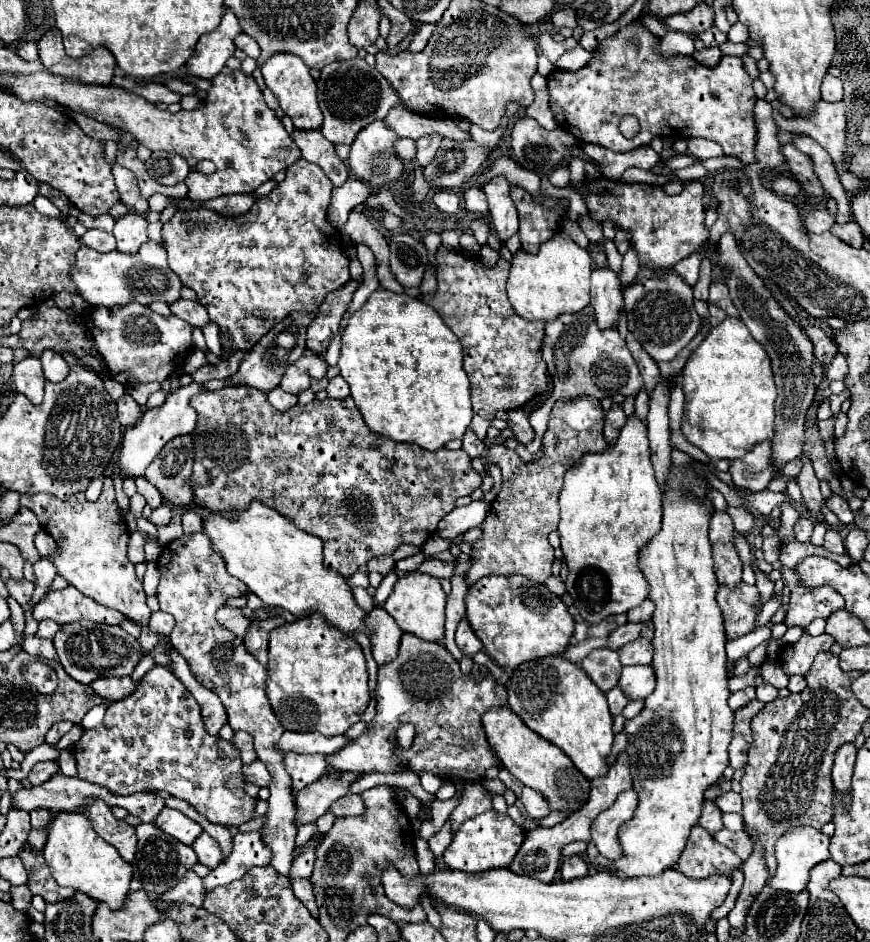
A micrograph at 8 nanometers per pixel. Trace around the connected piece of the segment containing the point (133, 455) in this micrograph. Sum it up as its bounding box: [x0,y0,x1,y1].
[118,383,206,479]

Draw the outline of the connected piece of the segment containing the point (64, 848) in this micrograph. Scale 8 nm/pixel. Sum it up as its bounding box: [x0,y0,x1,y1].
[42,811,132,909]

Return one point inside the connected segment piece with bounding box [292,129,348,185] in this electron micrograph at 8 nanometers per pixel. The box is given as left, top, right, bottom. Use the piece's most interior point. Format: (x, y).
(315, 149)

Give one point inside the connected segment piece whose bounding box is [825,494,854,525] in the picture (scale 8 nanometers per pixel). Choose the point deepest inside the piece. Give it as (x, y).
(837, 505)

